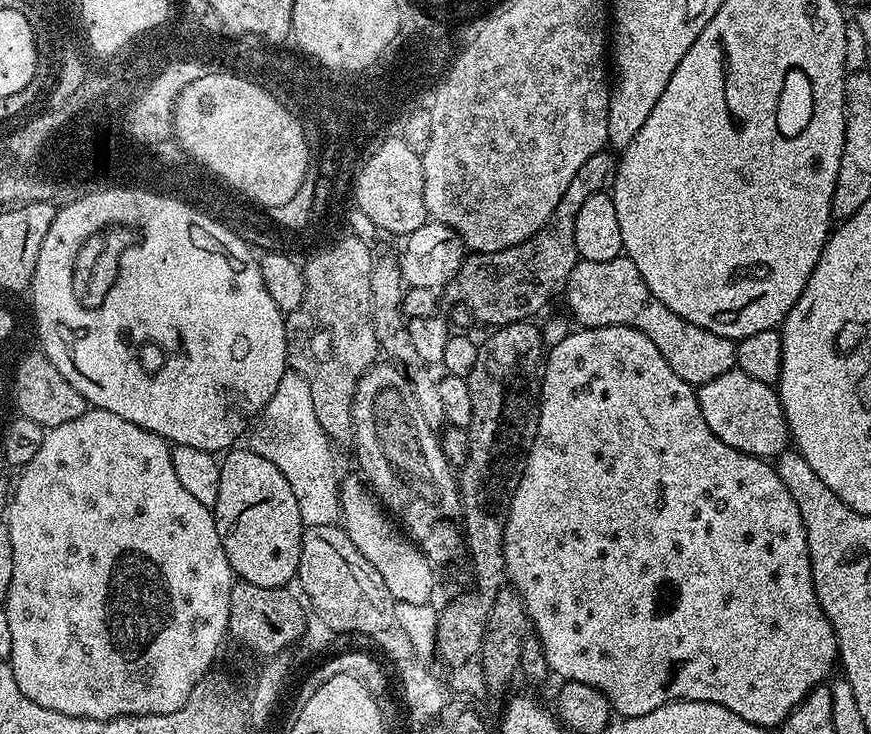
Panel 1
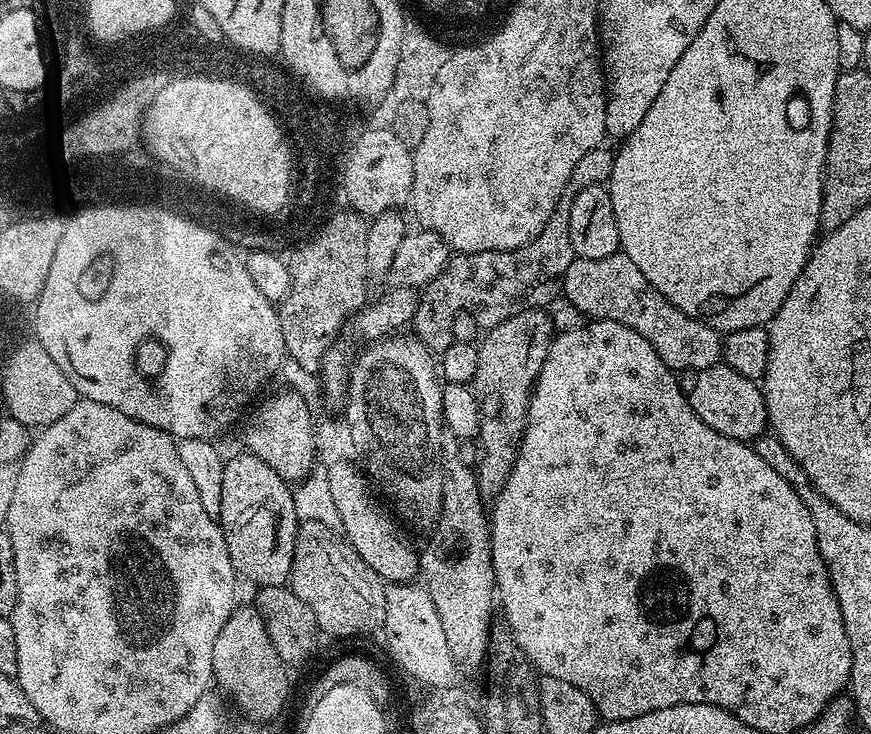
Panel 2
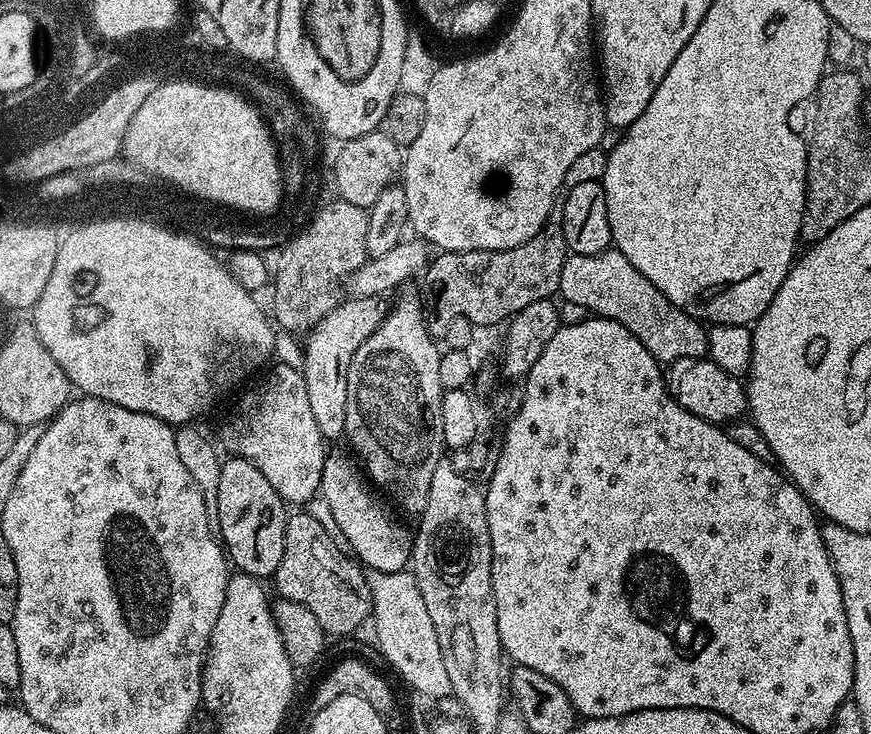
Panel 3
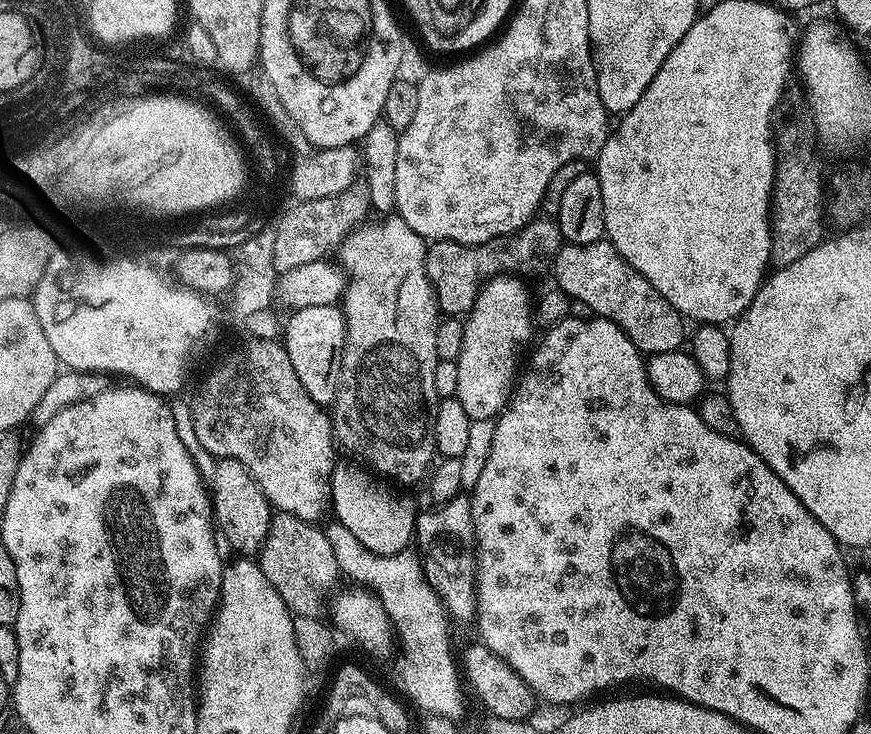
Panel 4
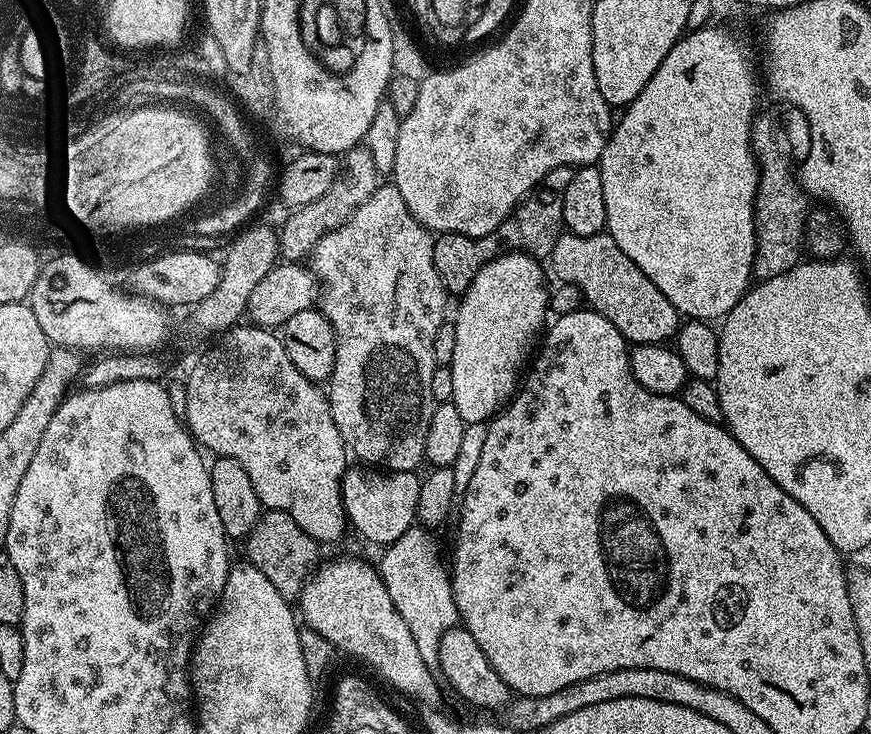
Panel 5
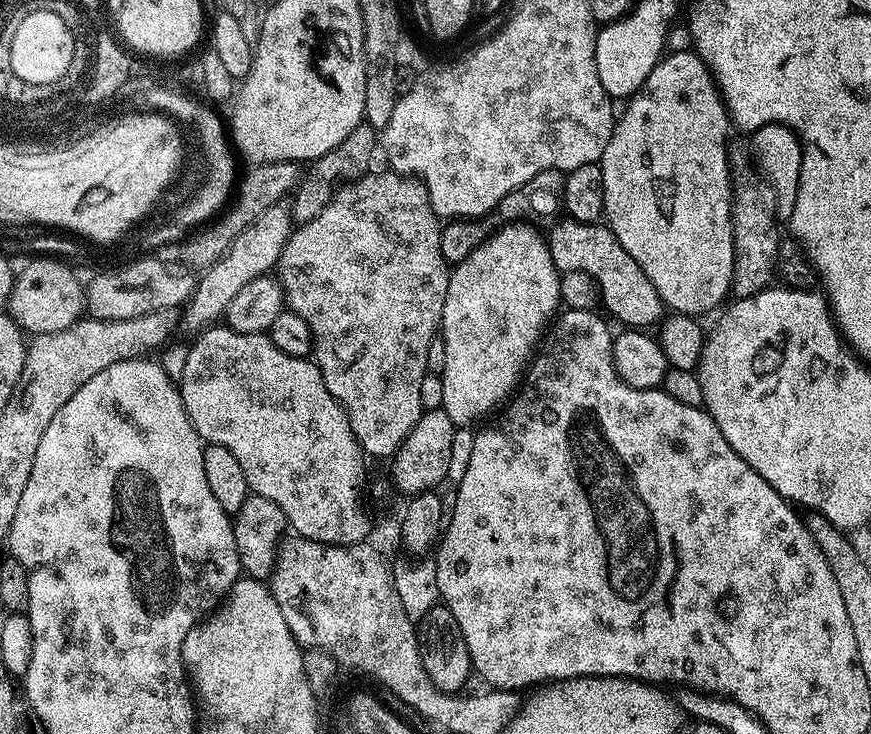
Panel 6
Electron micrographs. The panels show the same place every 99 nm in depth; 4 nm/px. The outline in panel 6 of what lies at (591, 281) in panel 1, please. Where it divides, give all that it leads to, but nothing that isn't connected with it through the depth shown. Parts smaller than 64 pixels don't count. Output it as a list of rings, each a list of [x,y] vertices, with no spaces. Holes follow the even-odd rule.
[[[560,218],[551,225],[550,231],[552,233],[547,233],[546,239],[556,271],[580,270],[594,277],[596,287],[600,289],[599,303],[602,308],[604,304],[603,311],[613,321],[621,320],[624,323],[621,325],[632,330],[648,330],[651,324],[661,323],[666,305],[658,290],[654,290],[654,282],[642,274],[642,266],[638,266],[638,262],[622,250],[622,242],[618,242],[618,238],[603,223],[587,224]]]

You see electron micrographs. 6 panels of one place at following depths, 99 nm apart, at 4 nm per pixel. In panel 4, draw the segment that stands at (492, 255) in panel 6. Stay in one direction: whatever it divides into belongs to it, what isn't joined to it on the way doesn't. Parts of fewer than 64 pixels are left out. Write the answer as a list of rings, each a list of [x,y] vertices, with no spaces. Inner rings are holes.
[[[496,277],[487,281],[472,311],[463,321],[465,338],[461,354],[455,360],[458,366],[458,390],[455,399],[462,402],[462,410],[471,420],[496,420],[512,399],[518,380],[516,363],[520,360],[520,347],[534,329],[534,304],[528,300],[525,284],[515,277]]]

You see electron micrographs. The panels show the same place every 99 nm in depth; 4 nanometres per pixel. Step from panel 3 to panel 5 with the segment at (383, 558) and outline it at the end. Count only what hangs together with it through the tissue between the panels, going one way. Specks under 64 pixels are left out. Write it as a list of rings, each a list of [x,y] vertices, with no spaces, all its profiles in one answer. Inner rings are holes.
[[[352,466],[344,474],[342,502],[349,525],[364,540],[387,546],[417,523],[421,477],[416,472],[390,472],[372,466]]]

